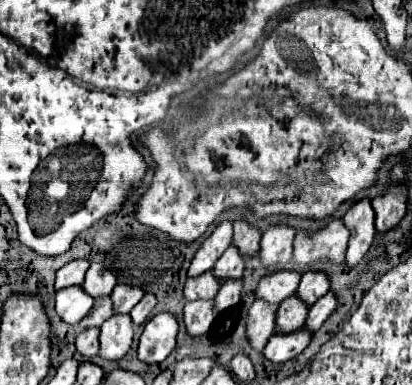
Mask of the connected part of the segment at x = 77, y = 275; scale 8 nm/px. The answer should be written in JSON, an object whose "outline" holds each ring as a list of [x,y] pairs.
{"outline":[[[73,260],[65,264],[61,270],[57,270],[55,290],[63,290],[69,286],[81,286],[87,268],[89,268],[89,262],[81,262],[81,260]]]}

